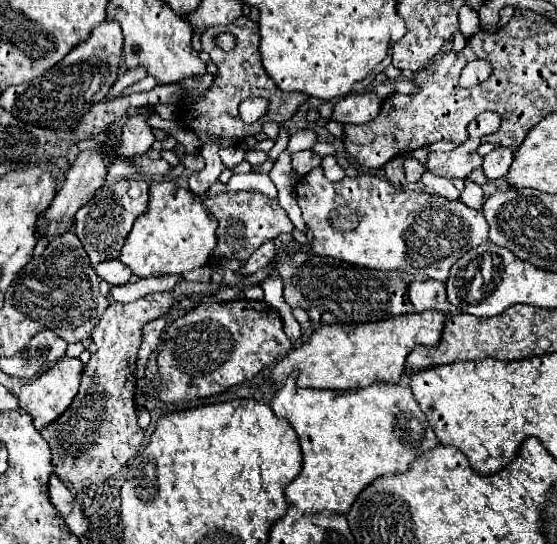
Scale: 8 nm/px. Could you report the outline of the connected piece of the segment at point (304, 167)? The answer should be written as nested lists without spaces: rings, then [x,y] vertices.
[[[300,151],[300,153],[292,155],[292,169],[298,175],[306,175],[314,167],[320,167],[320,161],[322,161],[320,155],[316,155],[312,151]]]

